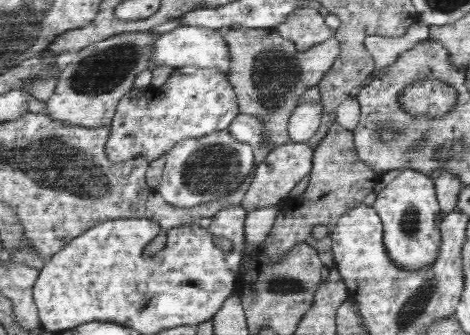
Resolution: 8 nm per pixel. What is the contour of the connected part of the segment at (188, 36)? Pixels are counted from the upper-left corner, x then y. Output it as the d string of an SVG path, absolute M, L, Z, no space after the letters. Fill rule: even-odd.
M180 25L170 32L160 34L152 44L152 63L156 67L171 66L176 69L185 66L217 68L229 79L230 47L219 29Z

